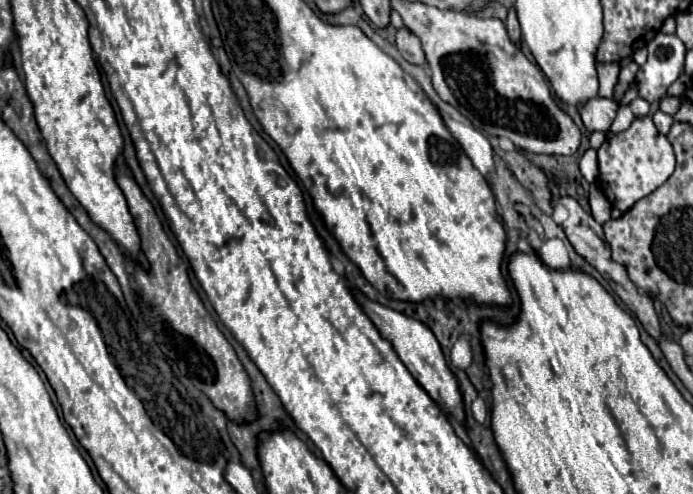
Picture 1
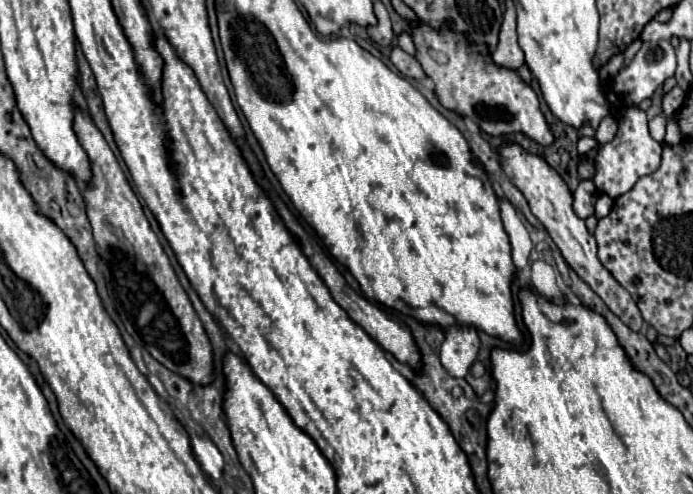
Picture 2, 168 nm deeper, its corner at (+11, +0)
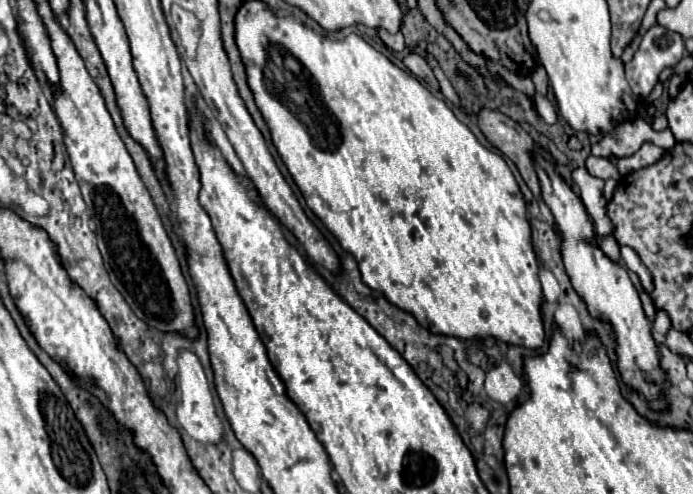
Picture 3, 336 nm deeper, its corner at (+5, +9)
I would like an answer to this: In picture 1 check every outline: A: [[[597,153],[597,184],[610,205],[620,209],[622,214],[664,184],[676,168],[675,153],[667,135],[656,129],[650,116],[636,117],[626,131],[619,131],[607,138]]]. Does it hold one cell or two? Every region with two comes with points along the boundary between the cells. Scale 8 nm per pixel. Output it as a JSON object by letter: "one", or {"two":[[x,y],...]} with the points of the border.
{"A":"one"}

